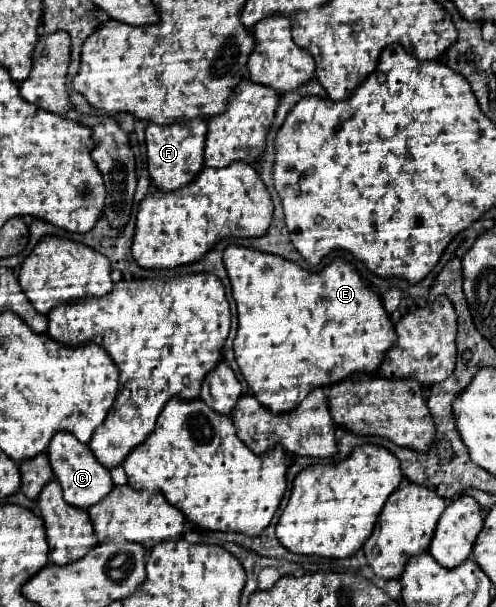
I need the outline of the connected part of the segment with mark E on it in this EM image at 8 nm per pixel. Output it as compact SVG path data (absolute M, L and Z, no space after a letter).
M232 244L224 250L224 266L238 306L238 332L234 338L236 362L254 396L272 412L296 408L310 388L336 384L354 372L374 374L384 352L396 342L396 330L382 298L372 292L356 268L344 258L334 258L332 264L320 272L310 272L282 256Z

